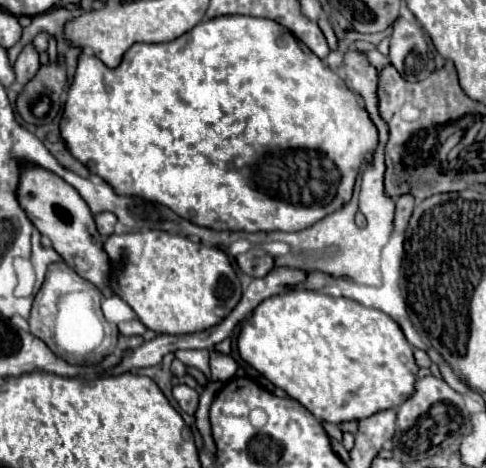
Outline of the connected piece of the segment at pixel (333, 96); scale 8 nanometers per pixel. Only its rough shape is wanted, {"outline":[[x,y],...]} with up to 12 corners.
{"outline":[[290,30],[82,54],[60,122],[120,196],[298,232],[378,128]]}

